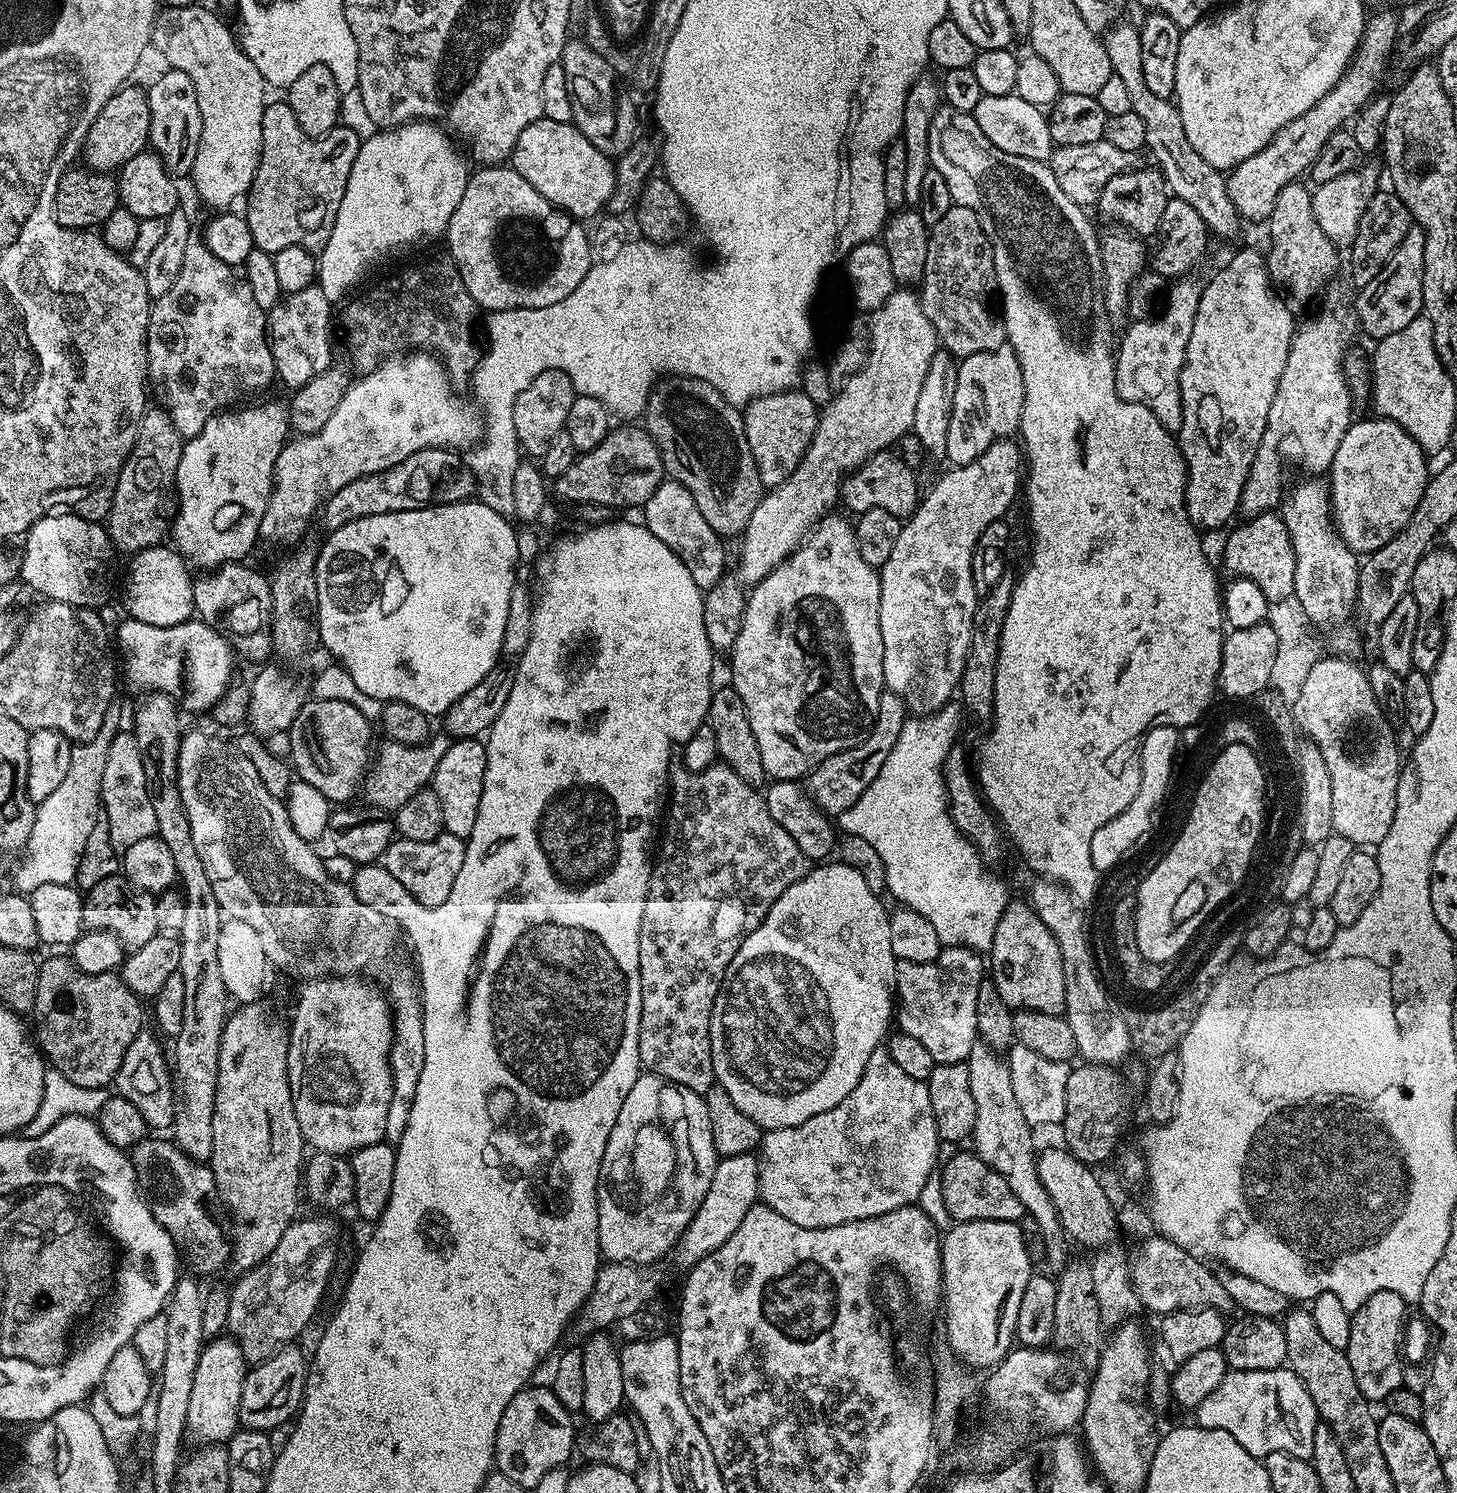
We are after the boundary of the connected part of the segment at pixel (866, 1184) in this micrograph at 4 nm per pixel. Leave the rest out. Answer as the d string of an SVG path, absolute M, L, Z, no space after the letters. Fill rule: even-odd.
M881 1046L874 1050L874 1054L870 1054L870 1062L866 1062L866 1070L862 1074L862 1078L858 1078L858 1086L854 1086L854 1090L850 1090L850 1094L846 1094L846 1098L842 1098L842 1102L838 1102L838 1106L834 1106L834 1110L826 1110L826 1114L814 1114L814 1118L810 1118L798 1126L774 1128L763 1133L758 1149L760 1159L759 1199L778 1214L782 1214L782 1218L790 1218L790 1222L794 1222L794 1226L806 1226L807 1228L842 1226L846 1222L882 1216L888 1211L915 1205L919 1201L920 1195L923 1194L923 1187L930 1183L937 1171L936 1152L939 1150L940 1144L941 1138L936 1132L927 1083L910 1078L910 1074L906 1074L895 1065L887 1047Z

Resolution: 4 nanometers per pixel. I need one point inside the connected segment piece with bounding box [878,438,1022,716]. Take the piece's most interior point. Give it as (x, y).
(927, 599)

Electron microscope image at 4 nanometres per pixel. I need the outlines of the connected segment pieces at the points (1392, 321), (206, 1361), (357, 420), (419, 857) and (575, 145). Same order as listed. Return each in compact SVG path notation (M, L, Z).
M1413 226L1386 266L1382 266L1378 278L1355 293L1354 311L1359 327L1366 335L1373 336L1373 341L1380 341L1387 335L1405 329L1416 316L1423 313L1422 270L1425 250L1426 237L1423 230Z
M221 1334L203 1345L194 1371L190 1406L187 1407L186 1415L187 1435L191 1438L193 1436L197 1445L223 1445L241 1427L242 1386L249 1367L239 1342L231 1335Z
M408 350L403 354L393 354L383 360L374 371L361 375L346 390L342 402L330 414L326 426L309 436L291 441L295 448L447 448L449 450L468 450L477 443L482 432L482 420L466 418L468 428L464 430L464 418L456 418L456 400L444 396L442 384L448 376L442 376L444 365L431 356L426 360L423 350Z
M443 832L438 838L430 842L414 842L403 838L393 839L392 845L384 851L382 863L402 886L410 892L413 900L422 906L433 908L442 906L446 898L450 898L450 889L458 879L458 870L462 870L464 861L465 841L459 840L454 834Z
M543 118L518 134L510 164L522 178L526 178L526 182L530 182L530 186L534 186L534 190L538 190L538 194L542 194L542 198L573 218L599 217L608 207L616 181L613 157L598 150L598 146L577 130L575 124Z

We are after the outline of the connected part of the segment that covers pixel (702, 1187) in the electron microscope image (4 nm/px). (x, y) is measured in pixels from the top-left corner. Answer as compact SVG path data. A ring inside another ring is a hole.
M641 1074L634 1086L630 1086L622 1110L618 1110L618 1122L614 1122L610 1142L606 1142L606 1154L602 1154L600 1185L596 1191L601 1257L636 1265L636 1244L664 1244L662 1216L684 1216L684 1208L692 1200L701 1203L706 1198L717 1159L704 1096L661 1076Z

